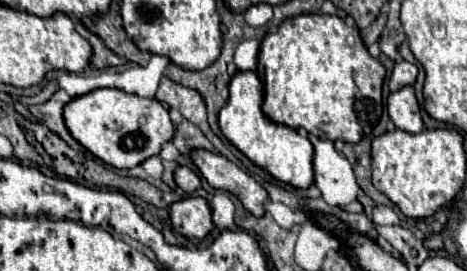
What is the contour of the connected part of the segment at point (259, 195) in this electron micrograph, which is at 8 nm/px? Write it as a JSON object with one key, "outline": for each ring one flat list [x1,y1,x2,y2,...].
{"outline":[[193,149,189,159,211,187,229,191,243,203,249,213,257,217,265,213,263,201,267,199,267,191,227,157,211,153,207,149]]}

